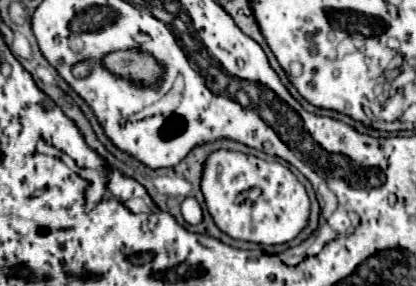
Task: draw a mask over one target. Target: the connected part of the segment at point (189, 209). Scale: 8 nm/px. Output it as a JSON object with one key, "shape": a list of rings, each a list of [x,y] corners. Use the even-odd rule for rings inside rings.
{"shape":[[[186,198],[182,202],[182,216],[188,224],[200,224],[202,222],[202,206],[198,204],[196,198]]]}

